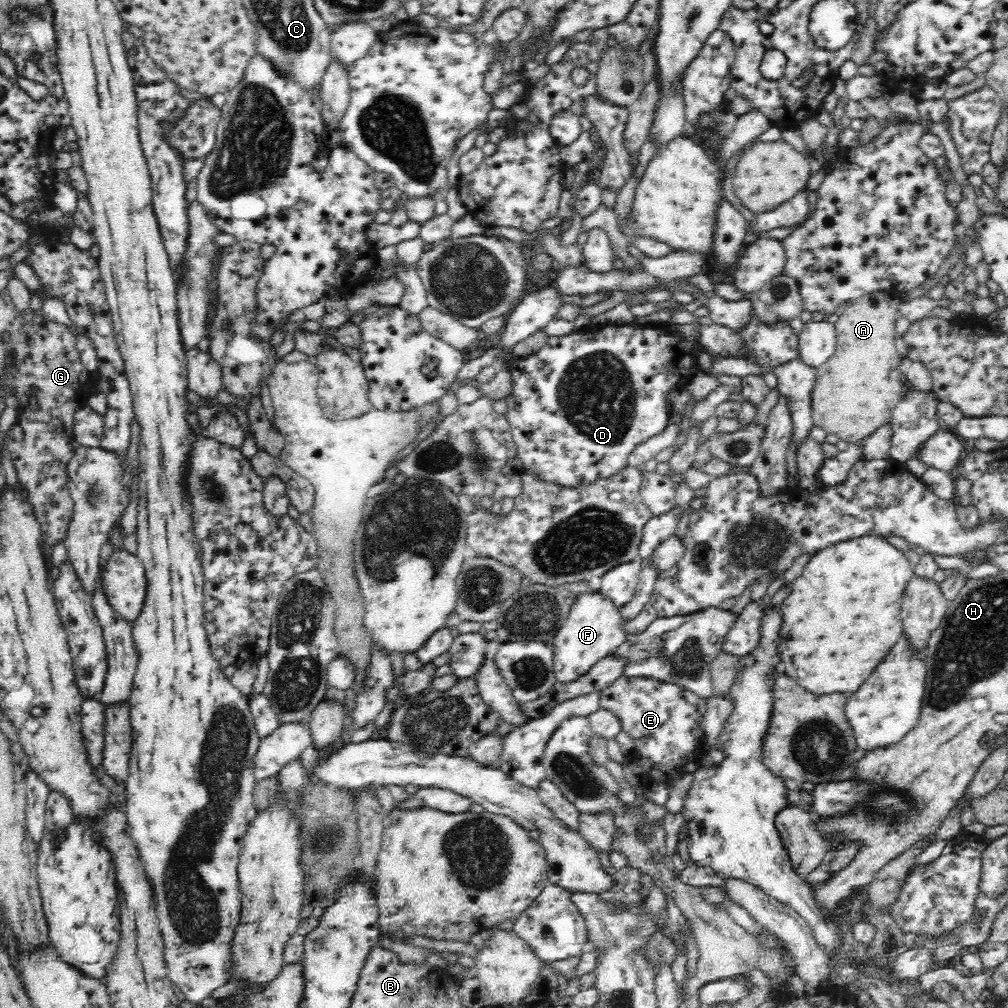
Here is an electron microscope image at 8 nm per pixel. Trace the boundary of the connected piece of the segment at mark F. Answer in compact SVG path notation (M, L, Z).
M592 590L578 594L574 598L568 618L553 638L551 647L554 657L554 670L557 682L570 683L577 680L586 670L590 670L601 658L607 657L616 646L622 644L627 637L621 607L603 591Z

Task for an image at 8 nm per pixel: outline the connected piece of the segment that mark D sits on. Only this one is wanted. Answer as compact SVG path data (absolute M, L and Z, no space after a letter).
M634 324L624 326L594 327L590 325L585 329L574 330L572 333L559 337L549 336L545 346L542 346L536 354L530 354L526 358L512 360L508 369L510 371L514 390L510 396L505 398L507 411L505 417L511 426L511 433L516 443L517 458L523 463L524 469L539 471L542 478L548 482L558 482L562 486L578 486L584 483L594 482L600 478L610 478L612 474L627 466L628 454L634 450L635 446L646 442L656 434L660 434L670 421L672 410L669 407L668 395L676 386L690 380L694 372L700 368L696 366L696 354L704 352L704 348L696 346L694 341L684 339L684 336L656 336L656 332L650 332L646 328L634 328Z

